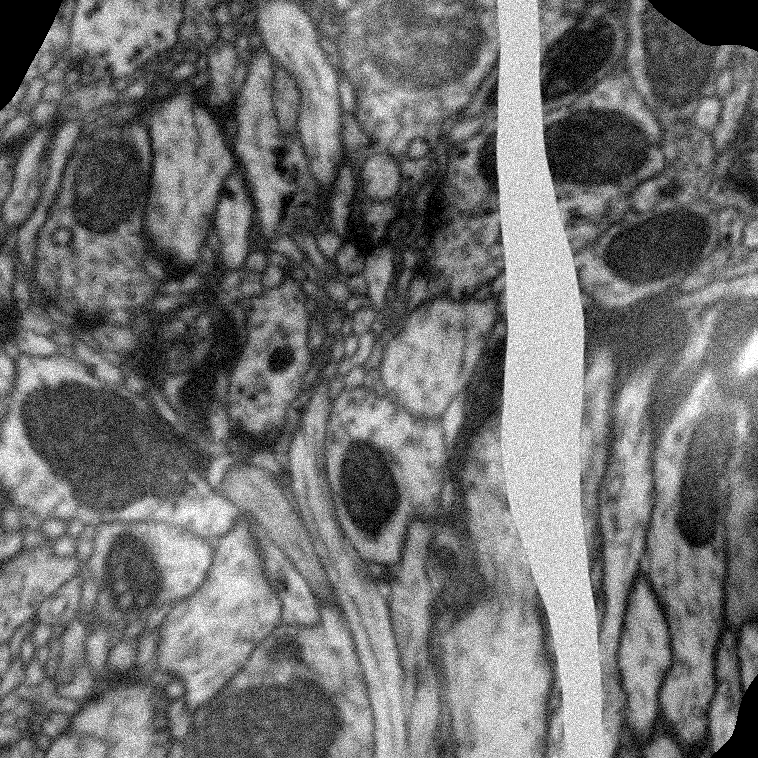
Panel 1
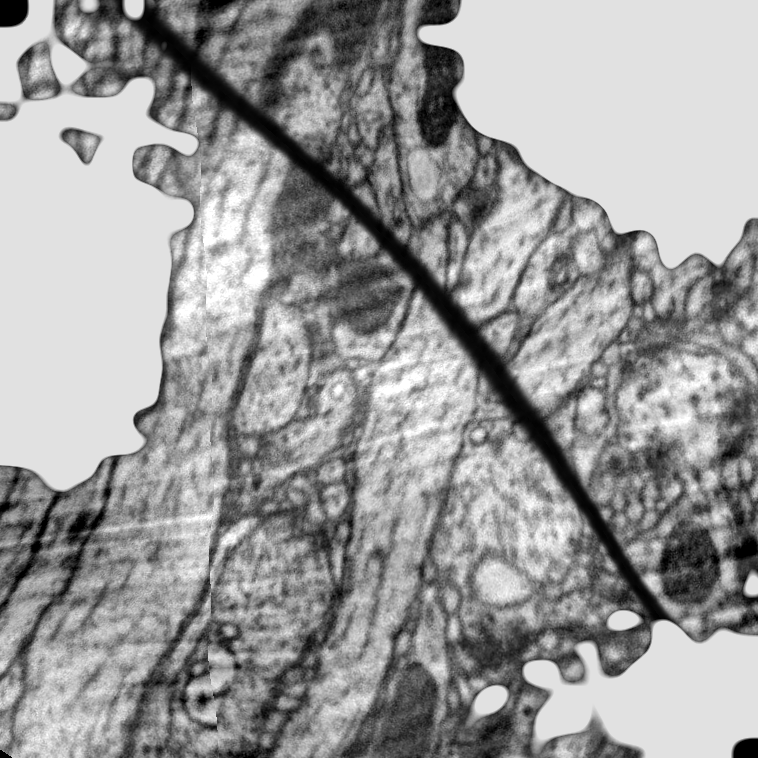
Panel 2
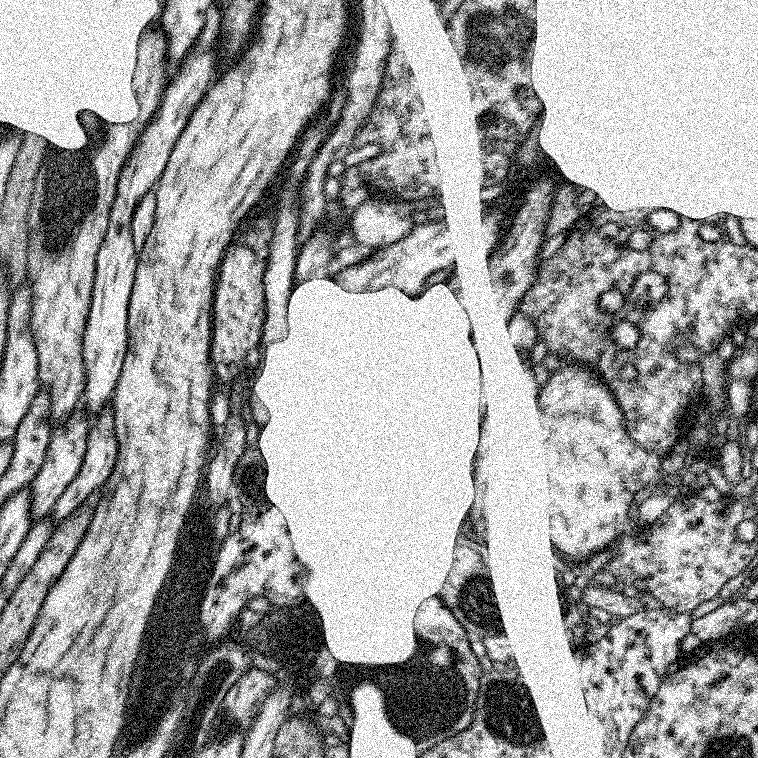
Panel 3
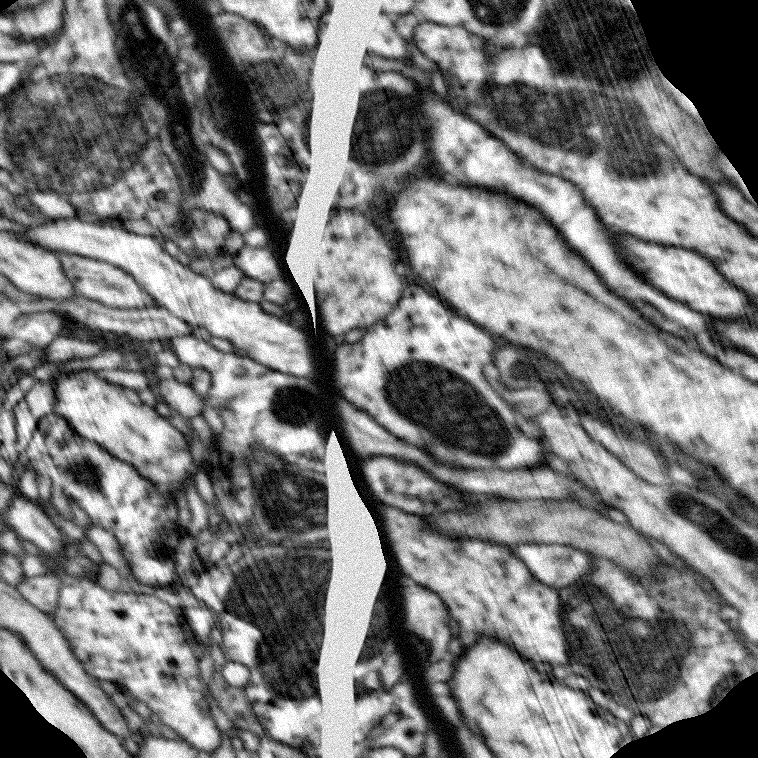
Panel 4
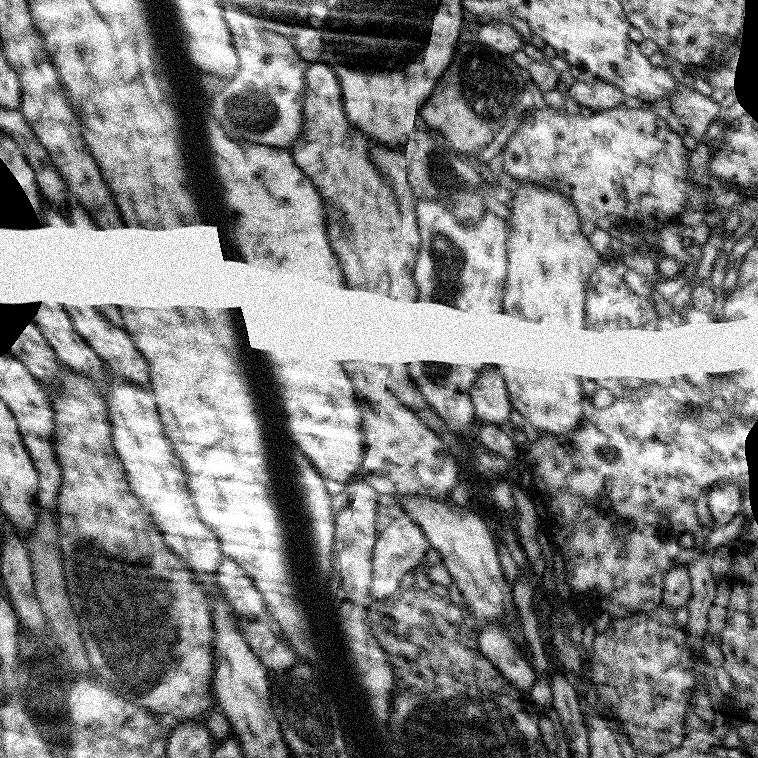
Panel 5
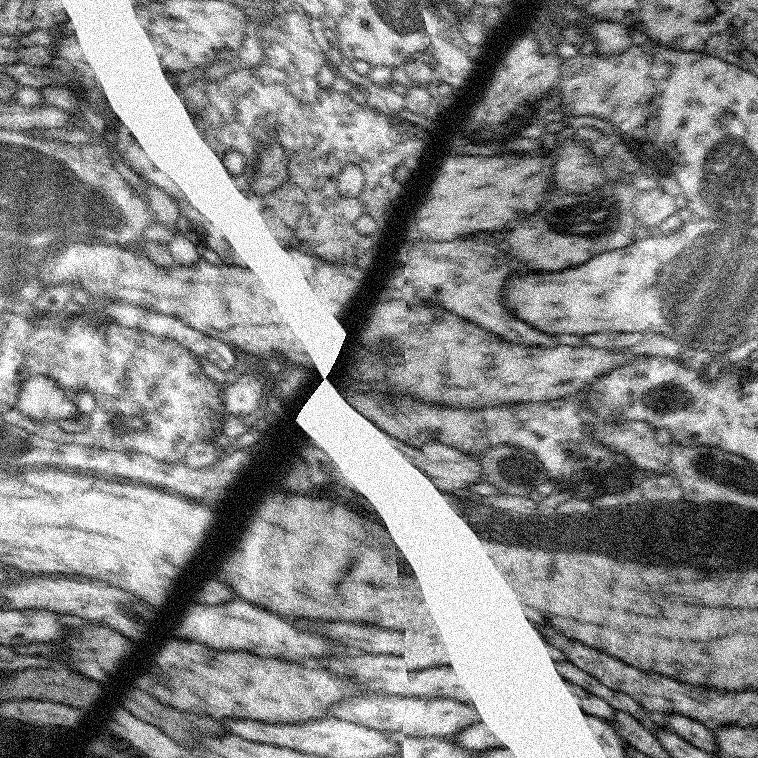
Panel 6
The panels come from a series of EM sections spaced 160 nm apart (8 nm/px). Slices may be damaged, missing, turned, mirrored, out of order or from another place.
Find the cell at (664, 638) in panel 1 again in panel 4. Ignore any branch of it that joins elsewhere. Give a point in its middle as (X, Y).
(689, 277)

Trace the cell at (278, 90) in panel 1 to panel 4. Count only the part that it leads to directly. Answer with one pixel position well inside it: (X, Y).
(117, 287)

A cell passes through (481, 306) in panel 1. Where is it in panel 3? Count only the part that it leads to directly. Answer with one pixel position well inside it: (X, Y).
(238, 308)

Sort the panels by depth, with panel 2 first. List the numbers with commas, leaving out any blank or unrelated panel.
2, 6, 3, 5, 4, 1

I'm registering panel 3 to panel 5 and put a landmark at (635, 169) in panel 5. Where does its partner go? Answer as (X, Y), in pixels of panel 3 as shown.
(684, 552)

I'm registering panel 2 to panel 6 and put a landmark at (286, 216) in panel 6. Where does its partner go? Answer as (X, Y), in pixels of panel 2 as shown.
(463, 534)

